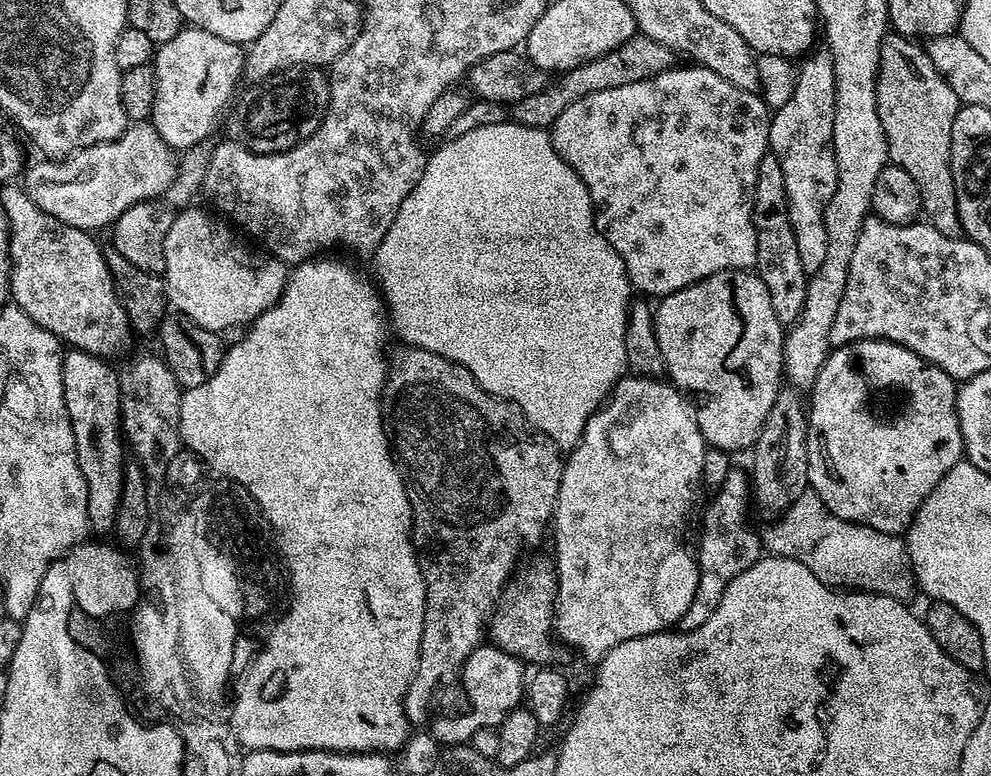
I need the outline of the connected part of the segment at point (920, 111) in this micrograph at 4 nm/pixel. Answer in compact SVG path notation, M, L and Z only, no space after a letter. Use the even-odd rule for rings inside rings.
M899 34L885 35L876 79L878 118L882 118L882 130L886 134L889 161L902 166L902 170L906 170L906 174L914 178L914 186L918 186L918 194L922 198L923 219L931 224L934 230L947 236L959 237L962 229L956 187L952 177L952 131L954 118L962 105L954 90L950 90L946 78L942 78L934 62L930 62L927 51L921 45L919 48L916 43L915 39Z

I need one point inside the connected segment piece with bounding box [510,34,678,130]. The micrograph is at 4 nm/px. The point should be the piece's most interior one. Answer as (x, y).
(640, 58)

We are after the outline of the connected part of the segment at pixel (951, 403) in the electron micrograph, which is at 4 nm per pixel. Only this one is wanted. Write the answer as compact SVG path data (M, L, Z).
M855 340L852 344L842 344L833 347L828 353L826 362L816 379L816 385L810 389L812 404L807 409L808 413L808 482L811 491L828 507L838 518L849 520L855 524L864 524L879 532L900 534L911 524L916 516L916 511L922 502L942 482L942 478L955 464L961 463L964 456L964 439L956 413L956 390L958 384L946 370L926 362L909 348L895 344L889 340Z

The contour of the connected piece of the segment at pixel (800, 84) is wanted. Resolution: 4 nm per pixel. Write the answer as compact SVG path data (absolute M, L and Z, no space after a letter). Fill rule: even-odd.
M826 50L815 52L803 61L804 65L799 65L794 98L790 98L786 106L771 113L772 125L768 135L771 155L782 162L782 175L786 177L788 217L798 242L798 258L802 258L802 266L809 274L816 272L826 259L828 239L824 229L824 211L838 182L838 166L832 141L836 75L832 55Z

